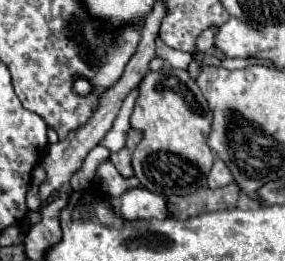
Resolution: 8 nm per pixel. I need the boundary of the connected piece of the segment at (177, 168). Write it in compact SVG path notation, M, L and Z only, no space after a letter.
M165 64L163 70L149 72L139 84L131 126L141 132L141 142L131 156L131 166L143 188L161 196L185 196L207 186L207 174L215 160L207 146L211 110L187 70Z

